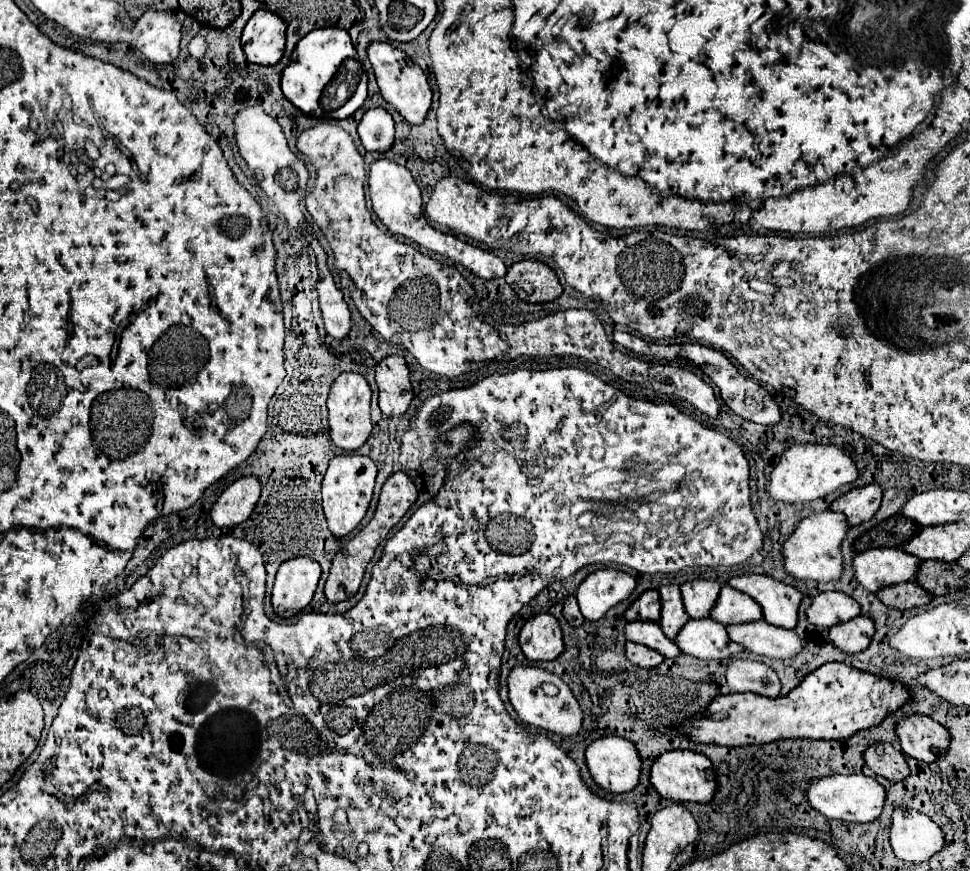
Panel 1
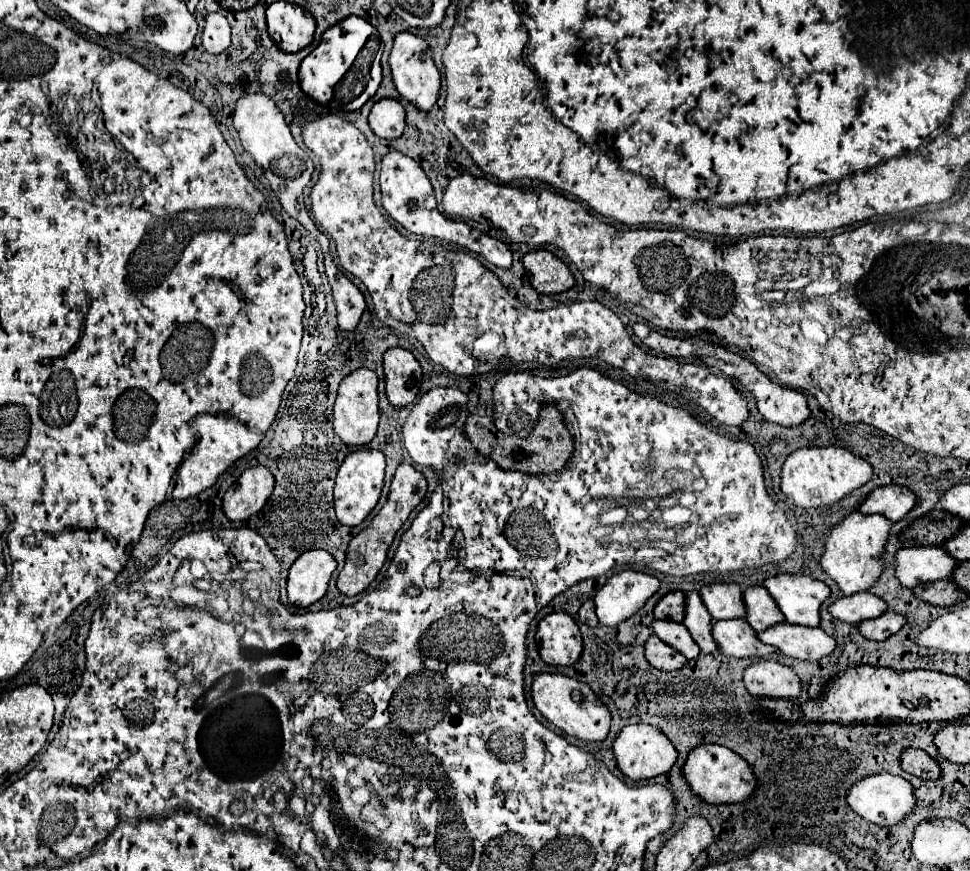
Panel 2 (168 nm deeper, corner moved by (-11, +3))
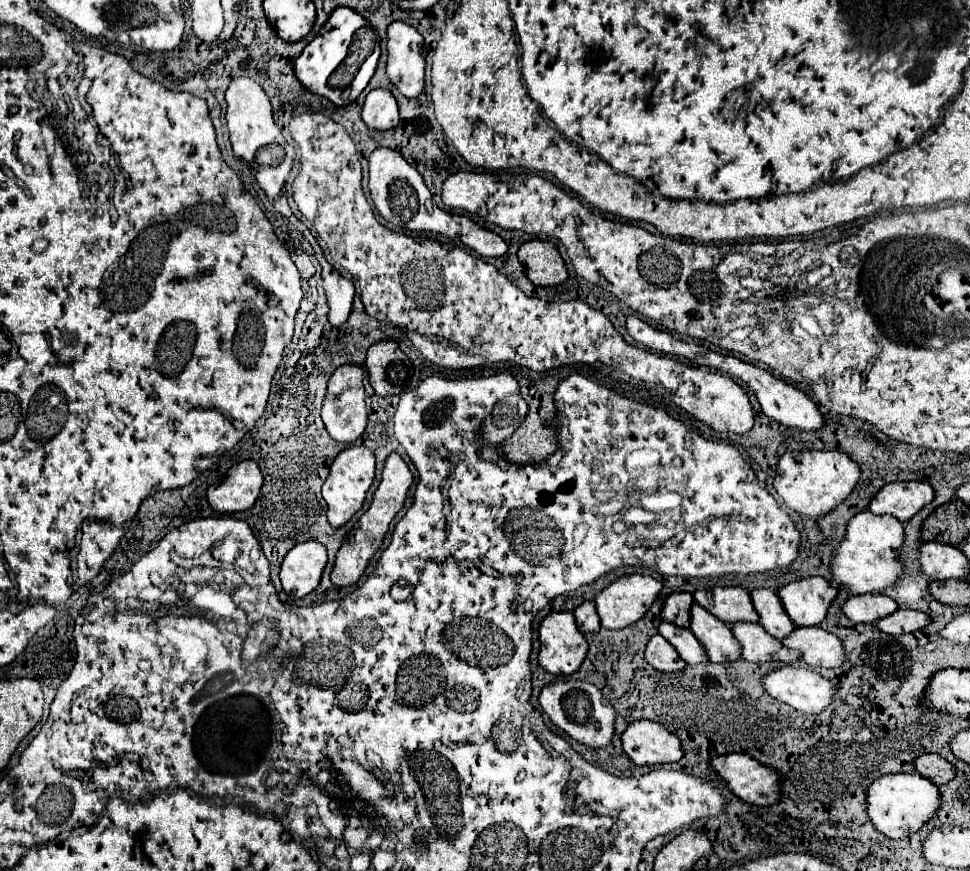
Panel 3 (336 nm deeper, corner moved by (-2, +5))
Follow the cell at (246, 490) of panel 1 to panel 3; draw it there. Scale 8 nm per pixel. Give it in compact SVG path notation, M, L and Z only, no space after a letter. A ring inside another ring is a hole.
M255 461L233 465L223 483L207 489L207 501L217 513L235 513L249 509L263 485L263 475Z

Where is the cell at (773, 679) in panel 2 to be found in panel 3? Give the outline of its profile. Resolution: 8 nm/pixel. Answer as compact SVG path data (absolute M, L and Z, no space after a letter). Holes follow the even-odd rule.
M785 665L767 673L763 683L773 699L787 703L807 715L825 711L837 693L829 679L811 669L793 665Z

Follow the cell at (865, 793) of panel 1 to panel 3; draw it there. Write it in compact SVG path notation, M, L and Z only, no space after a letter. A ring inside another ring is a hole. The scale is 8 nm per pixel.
M919 773L883 775L867 789L867 813L875 823L875 827L891 839L903 839L919 831L929 819L935 817L939 805L941 805L939 787Z

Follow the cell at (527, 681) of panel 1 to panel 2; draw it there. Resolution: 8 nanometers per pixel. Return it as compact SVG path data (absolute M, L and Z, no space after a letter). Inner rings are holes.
M538 673L532 677L532 701L536 709L566 735L584 739L584 741L602 741L610 729L610 711L608 707L592 693L592 689L572 677L558 673Z

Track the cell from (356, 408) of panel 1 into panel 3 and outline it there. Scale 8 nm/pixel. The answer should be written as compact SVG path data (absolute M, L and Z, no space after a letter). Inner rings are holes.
M341 365L329 379L327 395L323 399L323 423L327 433L339 443L357 441L367 425L365 409L365 387L363 387L363 369L359 365Z

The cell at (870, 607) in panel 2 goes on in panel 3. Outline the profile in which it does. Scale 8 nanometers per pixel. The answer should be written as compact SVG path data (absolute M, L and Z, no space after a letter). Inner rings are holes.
M867 593L855 595L843 603L843 613L855 623L875 623L899 609L899 605L881 593Z

